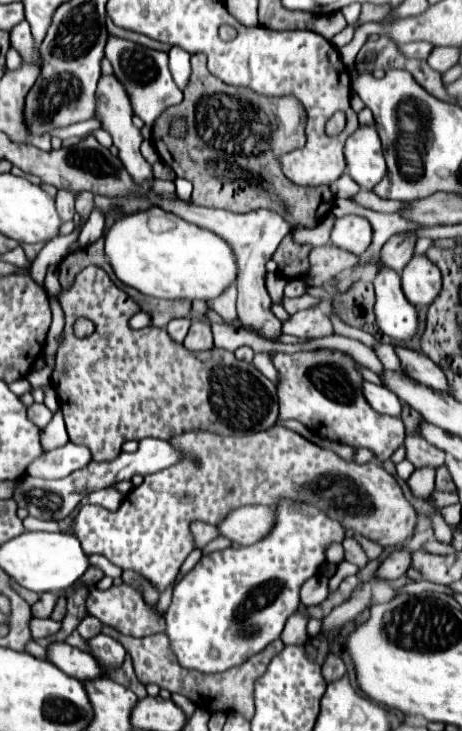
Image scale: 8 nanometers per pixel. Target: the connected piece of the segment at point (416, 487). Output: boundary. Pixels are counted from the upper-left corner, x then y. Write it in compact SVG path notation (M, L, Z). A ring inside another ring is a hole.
M417 468L407 484L411 486L411 492L421 498L429 498L433 492L433 480L435 480L435 468Z

